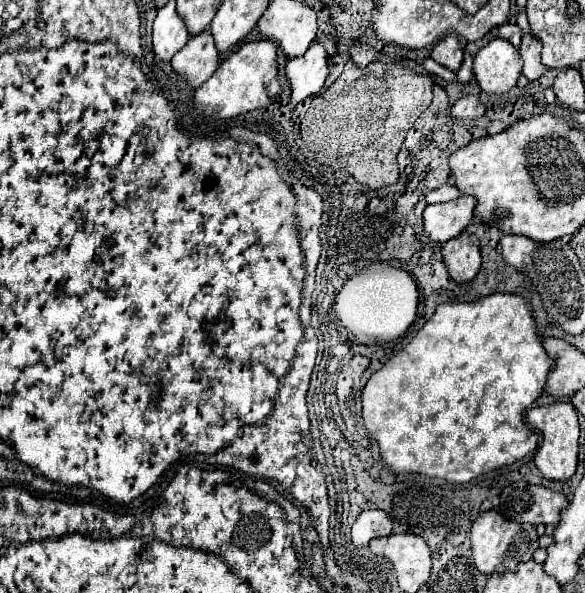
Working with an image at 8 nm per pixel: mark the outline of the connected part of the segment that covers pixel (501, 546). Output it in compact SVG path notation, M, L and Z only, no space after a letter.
M497 510L483 512L471 526L471 554L477 570L483 574L515 570L517 564L529 562L535 550L537 550L535 526L509 522Z

